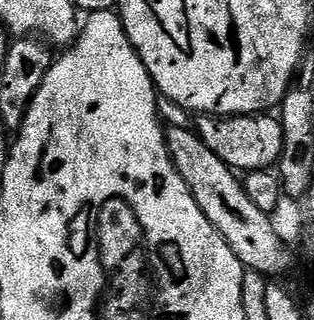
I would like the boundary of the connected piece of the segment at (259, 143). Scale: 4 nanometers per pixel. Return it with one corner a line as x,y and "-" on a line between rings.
272,113
258,115
234,115
217,117
214,115
196,115
194,130
202,141
217,157
222,157
226,165
237,173
249,171
267,171
280,162
283,151
283,129
279,118

